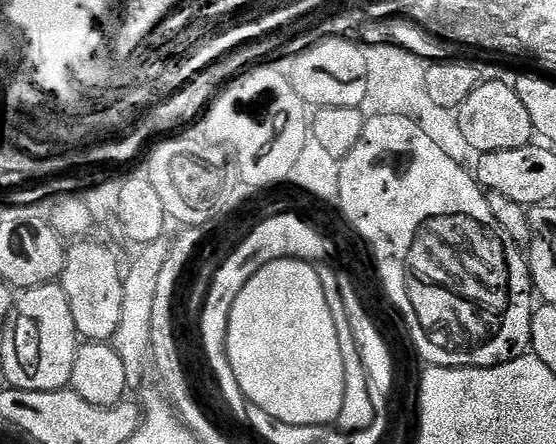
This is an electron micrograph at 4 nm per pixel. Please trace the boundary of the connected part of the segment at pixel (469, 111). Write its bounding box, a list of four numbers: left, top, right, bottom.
[456,81,535,154]

